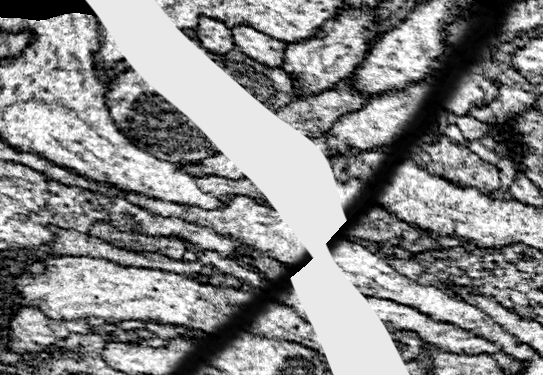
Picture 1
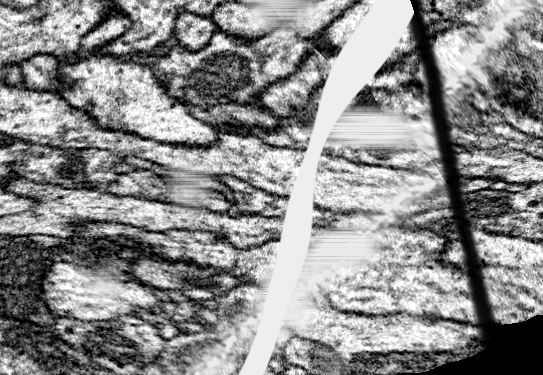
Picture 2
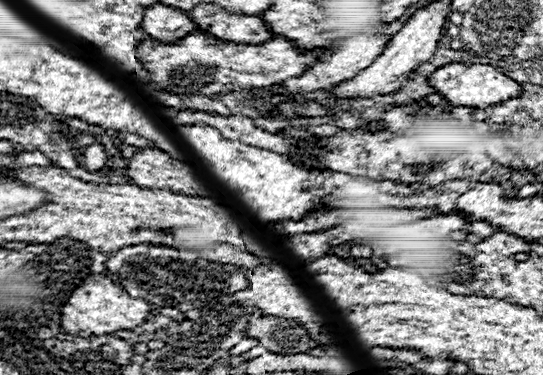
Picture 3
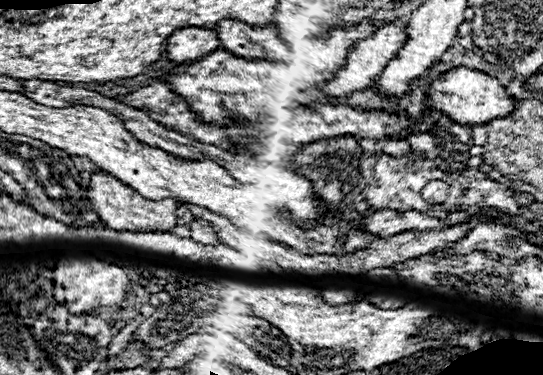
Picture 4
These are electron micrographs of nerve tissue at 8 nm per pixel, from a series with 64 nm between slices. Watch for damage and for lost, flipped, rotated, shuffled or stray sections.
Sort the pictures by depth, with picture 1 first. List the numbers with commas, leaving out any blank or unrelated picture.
1, 2, 3, 4

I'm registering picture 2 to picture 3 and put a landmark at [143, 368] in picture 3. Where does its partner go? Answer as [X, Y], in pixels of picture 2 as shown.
[171, 355]

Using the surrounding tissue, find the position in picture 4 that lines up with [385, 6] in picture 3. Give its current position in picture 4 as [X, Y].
[387, 5]

